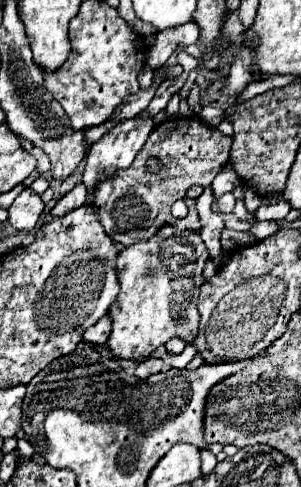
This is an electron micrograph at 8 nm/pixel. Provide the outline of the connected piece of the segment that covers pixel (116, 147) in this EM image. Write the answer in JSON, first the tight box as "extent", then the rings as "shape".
{"extent":[83,114,155,192],"shape":[[[139,114],[121,120],[111,130],[107,130],[99,142],[95,142],[89,148],[87,166],[83,172],[83,184],[89,188],[89,192],[97,184],[99,178],[97,170],[105,170],[107,174],[113,174],[119,168],[131,166],[137,152],[143,148],[149,132],[153,130],[153,126],[155,126],[153,116],[143,118]]]}

